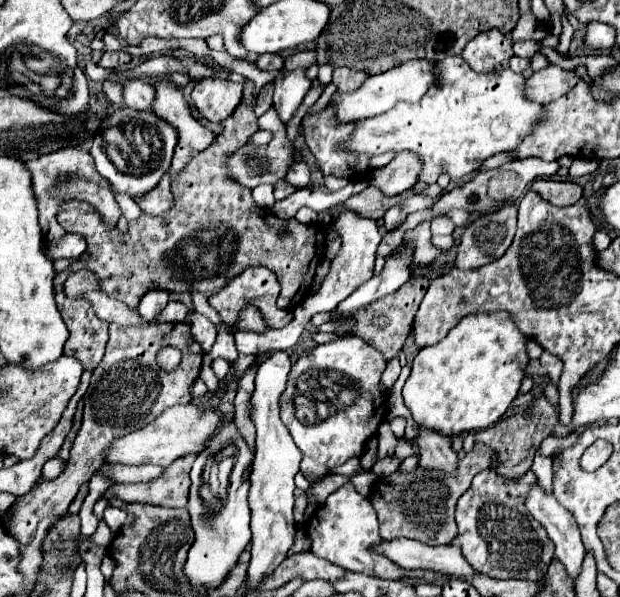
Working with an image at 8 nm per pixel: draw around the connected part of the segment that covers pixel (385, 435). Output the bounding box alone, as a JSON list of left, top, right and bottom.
[378,423,408,459]

